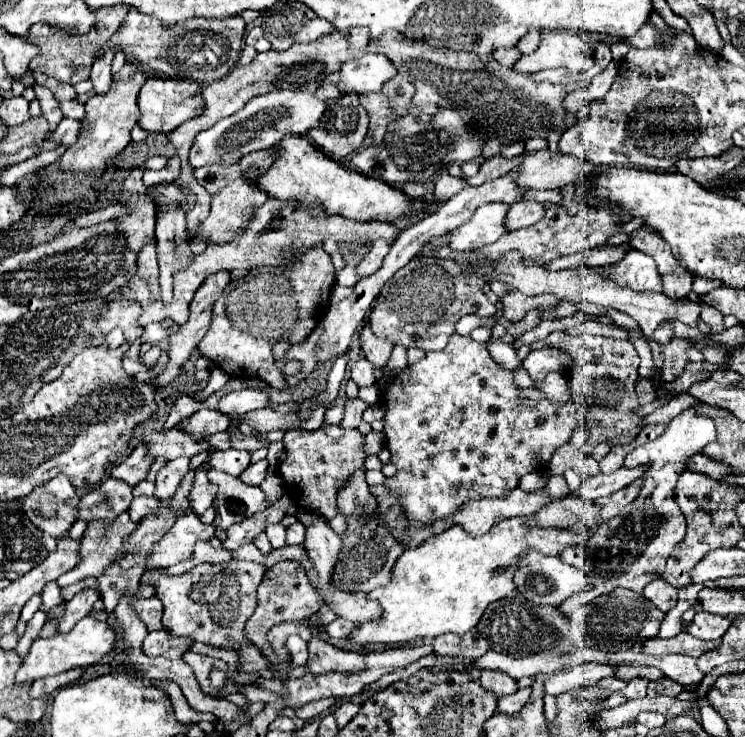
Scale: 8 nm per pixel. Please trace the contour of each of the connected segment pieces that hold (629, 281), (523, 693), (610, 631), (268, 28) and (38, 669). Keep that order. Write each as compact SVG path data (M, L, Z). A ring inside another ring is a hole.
M638 250L628 252L622 262L614 264L610 270L610 278L620 286L630 286L636 292L642 292L642 290L662 292L662 280L656 270L654 258Z
M520 688L520 690L514 692L514 694L502 696L502 698L498 700L498 712L500 712L500 714L508 714L508 716L518 714L520 708L528 702L530 692L532 692L532 688Z
M614 590L606 596L598 596L588 604L588 628L586 628L586 644L600 648L604 652L620 652L630 650L640 638L654 638L660 630L660 622L664 620L664 612L660 612L650 600L632 590Z
M278 2L260 12L260 26L276 52L288 50L296 42L306 44L332 32L332 24L328 20L318 18L300 2Z
M86 616L68 634L58 634L54 638L34 640L28 656L24 658L24 664L20 666L20 670L16 674L16 682L18 684L34 682L38 678L60 674L64 670L98 664L110 650L114 650L114 646L116 646L116 630L108 622L100 622L92 616Z

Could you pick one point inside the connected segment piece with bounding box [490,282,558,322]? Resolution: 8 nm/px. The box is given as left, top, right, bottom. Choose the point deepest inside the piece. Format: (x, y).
(515, 303)

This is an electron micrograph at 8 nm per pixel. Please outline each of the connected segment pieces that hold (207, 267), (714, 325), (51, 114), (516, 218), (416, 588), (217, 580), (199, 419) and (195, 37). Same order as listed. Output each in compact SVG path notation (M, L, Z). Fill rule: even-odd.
M270 198L264 206L256 208L252 224L248 226L248 230L244 234L238 234L232 242L223 244L208 244L208 248L200 254L194 256L194 262L178 272L174 276L174 298L172 302L164 304L164 302L148 302L148 286L144 284L144 280L136 274L130 280L130 286L124 286L124 292L128 292L128 296L136 296L136 300L140 300L142 304L142 316L140 316L140 326L146 326L150 322L162 322L166 318L174 320L176 324L184 324L188 320L188 306L194 298L194 292L202 286L202 282L220 272L220 270L234 270L234 268L256 268L256 266L278 266L282 268L292 254L292 242L294 238L300 240L304 244L304 248L312 248L318 244L324 244L326 240L336 240L336 244L374 244L378 238L384 238L388 244L392 244L396 240L396 236L400 234L400 230L390 224L390 222L354 222L348 218L334 218L334 216L326 216L322 214L320 208L304 208L302 204L294 204L294 202L282 202L278 198Z
M711 306L711 312L701 312L701 320L711 328L711 334L722 333L726 328L723 323L723 315Z
M36 84L36 86L34 86L34 92L36 92L36 98L38 98L40 106L42 106L42 114L48 118L50 128L56 130L58 122L62 120L62 112L56 108L56 106L58 106L58 100L54 98L54 94L52 94L46 86Z
M528 200L528 202L516 202L510 206L508 210L508 218L506 218L506 226L508 230L518 230L518 228L528 228L536 222L540 222L544 218L544 206L536 200Z
M500 518L486 534L470 536L462 526L454 524L444 532L424 540L416 548L404 550L398 558L392 580L372 590L368 596L378 600L384 616L376 622L358 626L348 640L366 644L406 644L424 636L440 636L446 632L466 634L482 618L488 604L508 598L516 592L514 572L520 558L528 550L536 550L548 556L560 556L564 548L580 546L590 536L572 532L568 528L542 528L530 526L532 518Z
M230 560L226 564L198 564L198 566L194 566L192 570L184 572L180 576L168 576L162 568L156 568L156 570L150 570L150 572L144 572L144 584L152 584L156 596L164 604L162 624L164 624L164 630L168 634L188 636L196 642L232 648L232 646L228 646L228 640L244 642L244 624L248 622L248 618L256 610L256 604L258 604L256 588L260 586L264 572L266 572L266 568L262 564Z
M198 410L188 418L188 424L182 428L194 436L212 436L216 432L224 432L230 426L230 418L218 410Z
M130 8L126 20L122 22L122 28L108 40L104 48L100 48L100 52L108 48L116 48L124 52L128 60L138 62L138 66L144 68L144 72L154 72L158 76L178 78L178 80L182 78L194 80L206 86L232 72L240 56L240 42L244 32L246 32L246 24L242 16L232 16L224 20L194 18L184 24L164 28L160 20L148 14L140 14L138 8Z

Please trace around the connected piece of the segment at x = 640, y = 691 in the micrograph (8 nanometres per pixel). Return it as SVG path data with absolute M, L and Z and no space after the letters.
M634 678L634 680L628 682L628 686L622 690L622 694L628 696L628 698L644 698L646 696L646 686L648 686L646 678Z

